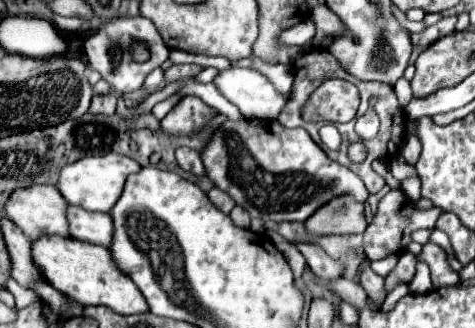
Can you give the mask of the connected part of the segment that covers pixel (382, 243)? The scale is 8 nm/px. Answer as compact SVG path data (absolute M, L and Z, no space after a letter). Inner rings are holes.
M401 188L399 190L389 190L379 202L379 208L377 208L377 214L373 216L373 222L363 232L365 254L371 260L381 260L381 258L385 258L389 254L397 254L397 252L405 250L405 246L411 242L411 232L419 230L419 228L433 228L439 214L441 214L441 210L437 210L437 208L427 208L427 210L417 208L405 196L405 192Z

